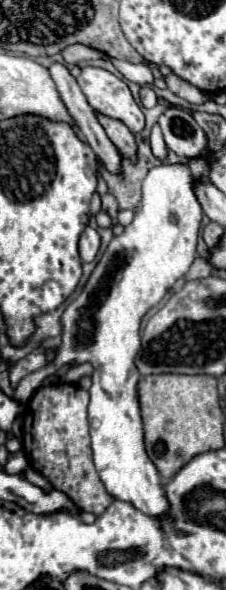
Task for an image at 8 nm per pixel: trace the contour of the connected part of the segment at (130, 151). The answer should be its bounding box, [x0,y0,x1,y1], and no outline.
[95,112,137,162]

